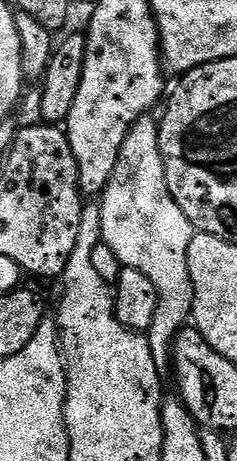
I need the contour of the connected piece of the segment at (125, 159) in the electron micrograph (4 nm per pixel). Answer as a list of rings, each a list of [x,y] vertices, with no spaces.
[[[143,116],[129,128],[127,139],[119,151],[119,159],[115,163],[115,171],[109,182],[105,184],[104,193],[100,194],[99,204],[101,239],[104,245],[111,247],[111,251],[115,251],[124,268],[143,271],[143,275],[147,275],[147,279],[155,283],[157,306],[155,319],[151,319],[147,336],[151,343],[151,356],[155,358],[155,371],[159,371],[161,382],[168,382],[171,377],[173,339],[181,329],[186,328],[187,322],[193,315],[193,284],[191,271],[187,267],[187,247],[191,247],[195,230],[187,215],[183,215],[179,203],[175,203],[167,187],[167,179],[163,171],[163,155],[159,151],[159,121],[156,116]]]

